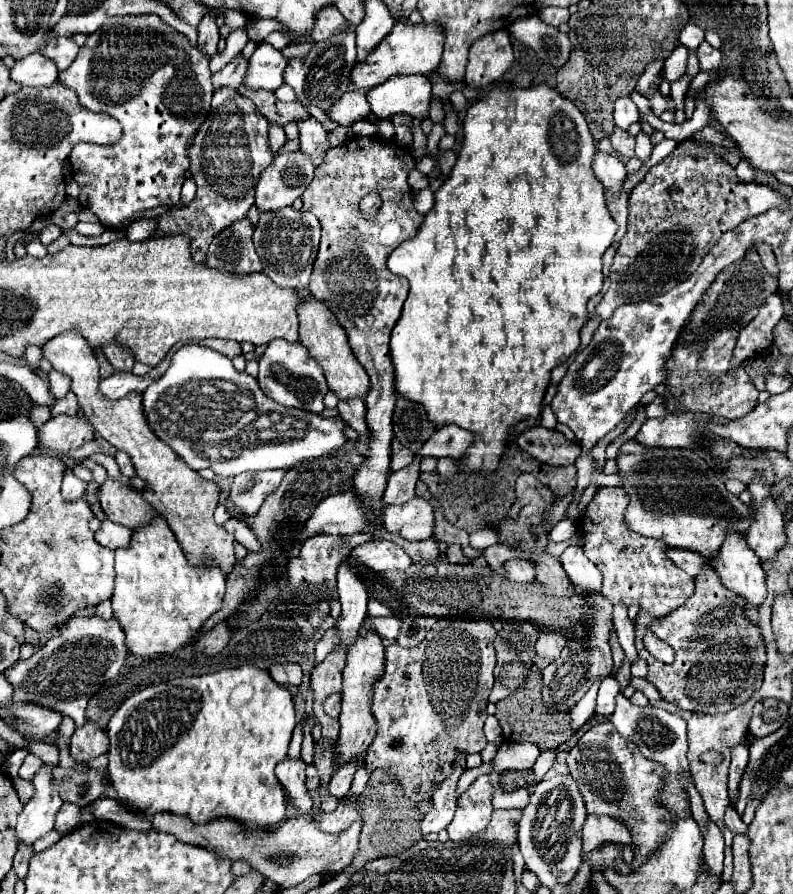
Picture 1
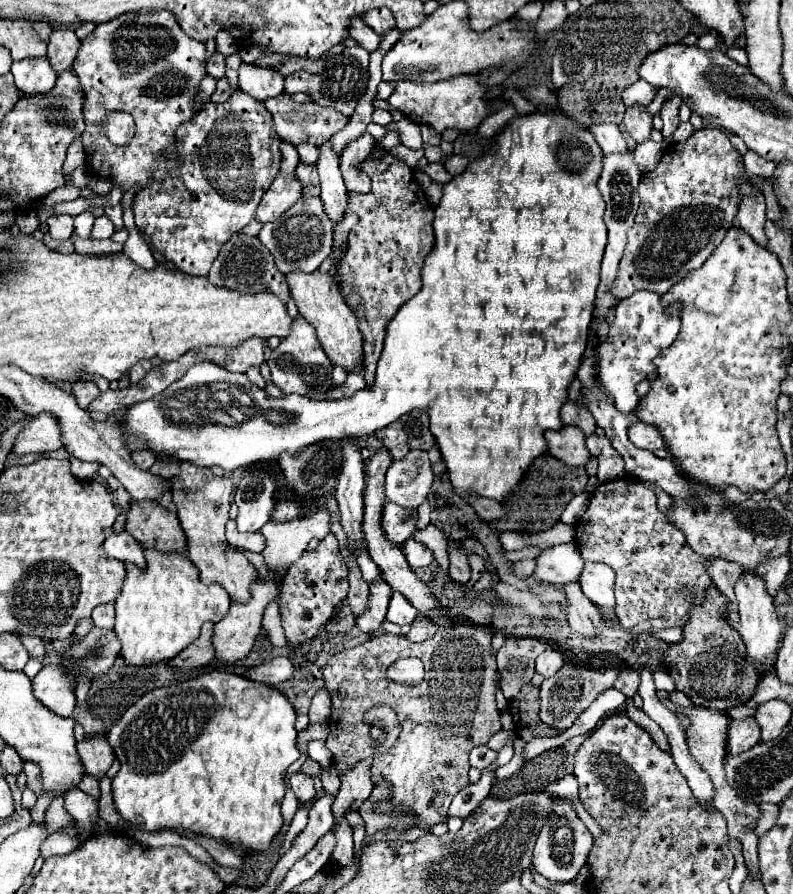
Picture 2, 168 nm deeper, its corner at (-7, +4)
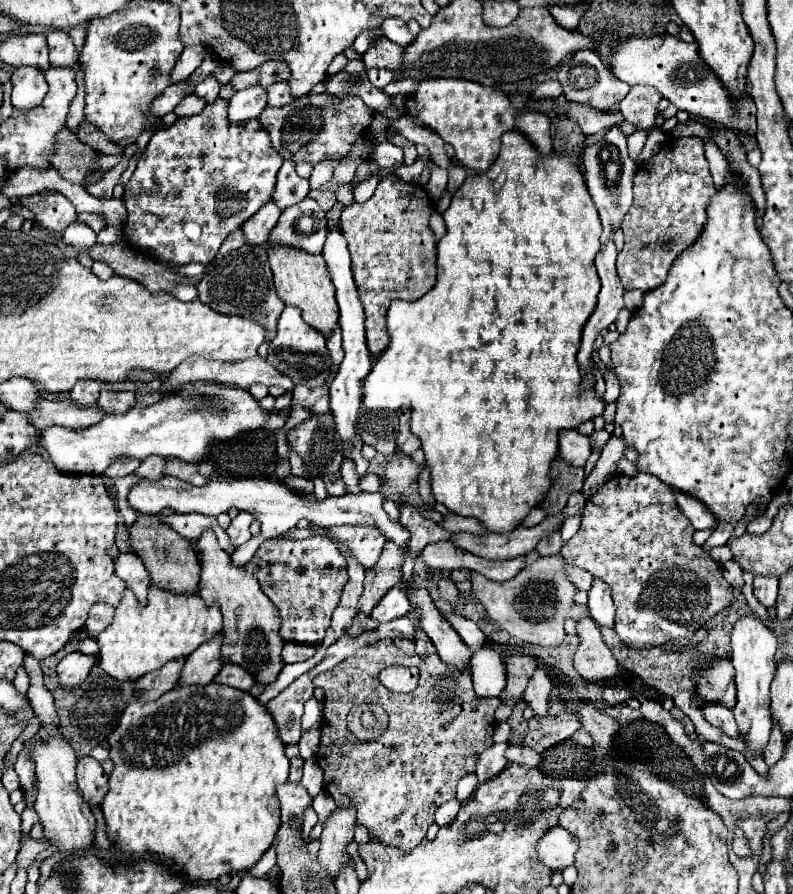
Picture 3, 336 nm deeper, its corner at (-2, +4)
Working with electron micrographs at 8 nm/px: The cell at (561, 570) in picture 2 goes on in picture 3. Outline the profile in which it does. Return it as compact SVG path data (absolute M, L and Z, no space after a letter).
M568 565L568 575L570 575L570 579L574 581L574 585L576 585L578 589L582 589L582 591L590 591L594 577L592 577L588 571L582 571L580 567Z

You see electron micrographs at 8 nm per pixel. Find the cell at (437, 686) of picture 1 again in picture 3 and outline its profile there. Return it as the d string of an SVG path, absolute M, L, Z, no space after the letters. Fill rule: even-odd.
M380 639L372 645L358 649L354 655L346 657L330 671L314 677L314 685L324 689L324 719L316 763L324 771L326 793L332 795L338 807L354 807L356 823L364 825L376 841L398 847L402 851L412 851L416 845L420 845L420 841L426 837L428 827L434 823L434 811L442 803L456 797L458 781L464 775L474 773L476 761L482 751L494 745L494 711L500 705L500 699L478 697L472 687L470 671L450 671L450 667L446 667L446 663L438 659L438 655L430 655L426 659L420 659L418 655L406 655L392 643L392 639ZM390 665L418 665L420 681L416 689L412 689L410 693L388 691L380 683L378 675ZM360 703L378 703L388 713L386 731L370 743L356 739L346 725L346 715L350 707Z

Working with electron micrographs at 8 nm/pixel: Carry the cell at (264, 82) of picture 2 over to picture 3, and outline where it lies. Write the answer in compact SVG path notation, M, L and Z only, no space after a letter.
M248 87L242 91L236 91L230 97L230 111L228 117L232 123L244 125L250 119L256 119L264 107L266 107L266 89L262 87Z

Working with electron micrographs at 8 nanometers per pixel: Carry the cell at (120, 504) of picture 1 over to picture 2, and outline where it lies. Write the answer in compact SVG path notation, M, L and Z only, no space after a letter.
M133 501L127 511L127 533L143 547L159 547L161 551L185 551L185 533L175 513L155 501Z

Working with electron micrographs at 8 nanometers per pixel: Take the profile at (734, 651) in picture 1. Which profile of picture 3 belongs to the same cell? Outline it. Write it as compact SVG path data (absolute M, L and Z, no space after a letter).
M716 659L708 669L698 671L700 699L720 703L728 709L734 707L734 667L728 659Z

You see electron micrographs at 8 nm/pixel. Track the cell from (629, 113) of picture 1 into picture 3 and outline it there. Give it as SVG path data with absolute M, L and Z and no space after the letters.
M585 49L580 50L572 55L564 65L560 65L558 69L558 81L562 83L564 87L564 95L570 99L570 101L578 101L578 103L590 103L592 107L598 107L602 111L608 111L610 107L618 105L626 93L630 91L630 87L616 79L608 69L606 65L600 61L600 57L593 50Z

